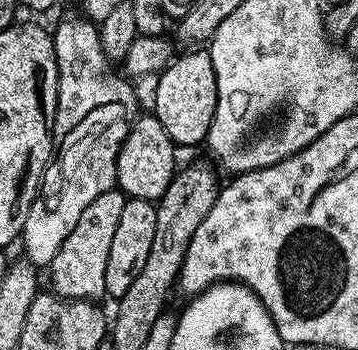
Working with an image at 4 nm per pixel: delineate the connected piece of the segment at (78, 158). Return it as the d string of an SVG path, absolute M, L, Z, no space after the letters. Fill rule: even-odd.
M79 19L72 20L69 24L60 24L52 32L56 65L60 75L56 110L60 114L70 111L72 108L71 88L84 88L80 92L80 108L88 113L65 134L61 144L59 141L58 151L45 170L44 179L40 185L39 195L42 199L37 198L30 206L30 214L26 214L22 241L24 240L24 252L28 255L25 256L27 263L33 266L51 265L54 254L58 254L62 242L66 242L66 237L70 235L70 230L74 230L78 218L82 218L82 210L86 210L86 206L90 206L90 202L94 202L94 198L98 198L98 194L106 194L106 190L110 190L116 184L116 163L118 162L120 147L138 115L135 90L127 84L129 81L123 75L120 77L108 72L109 61L100 58L104 56L104 51L100 45L97 25L87 19Z

